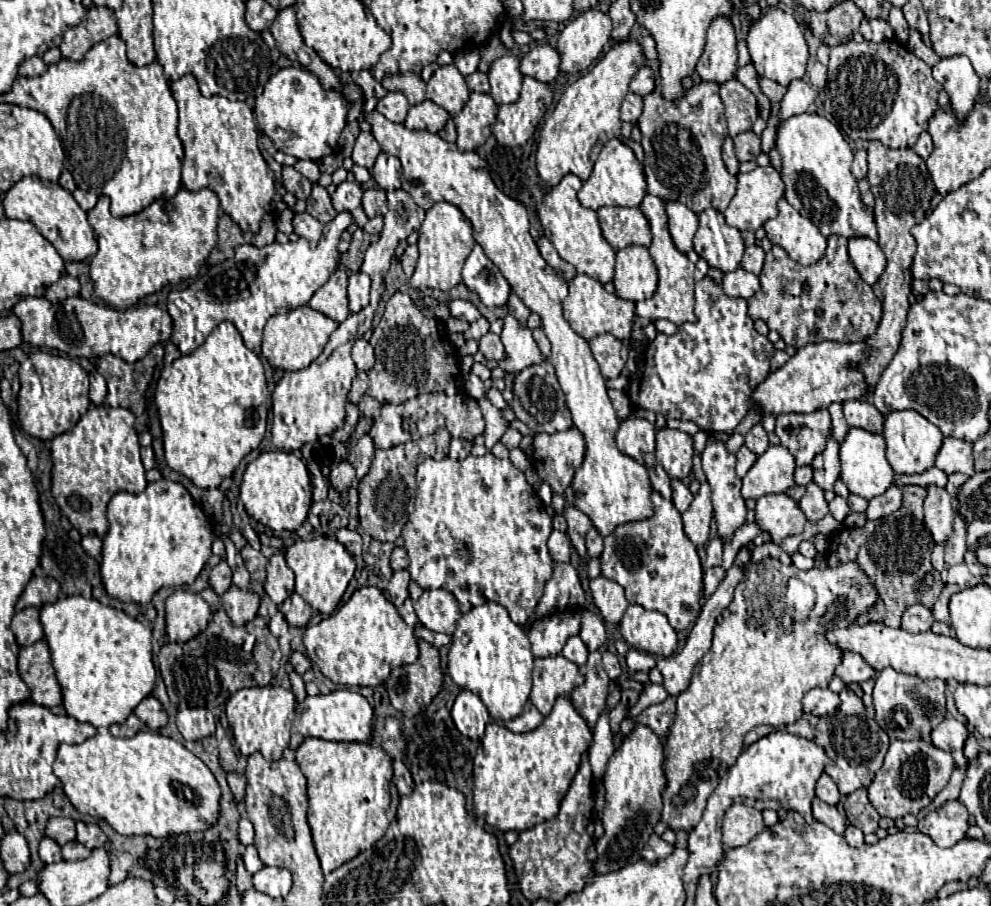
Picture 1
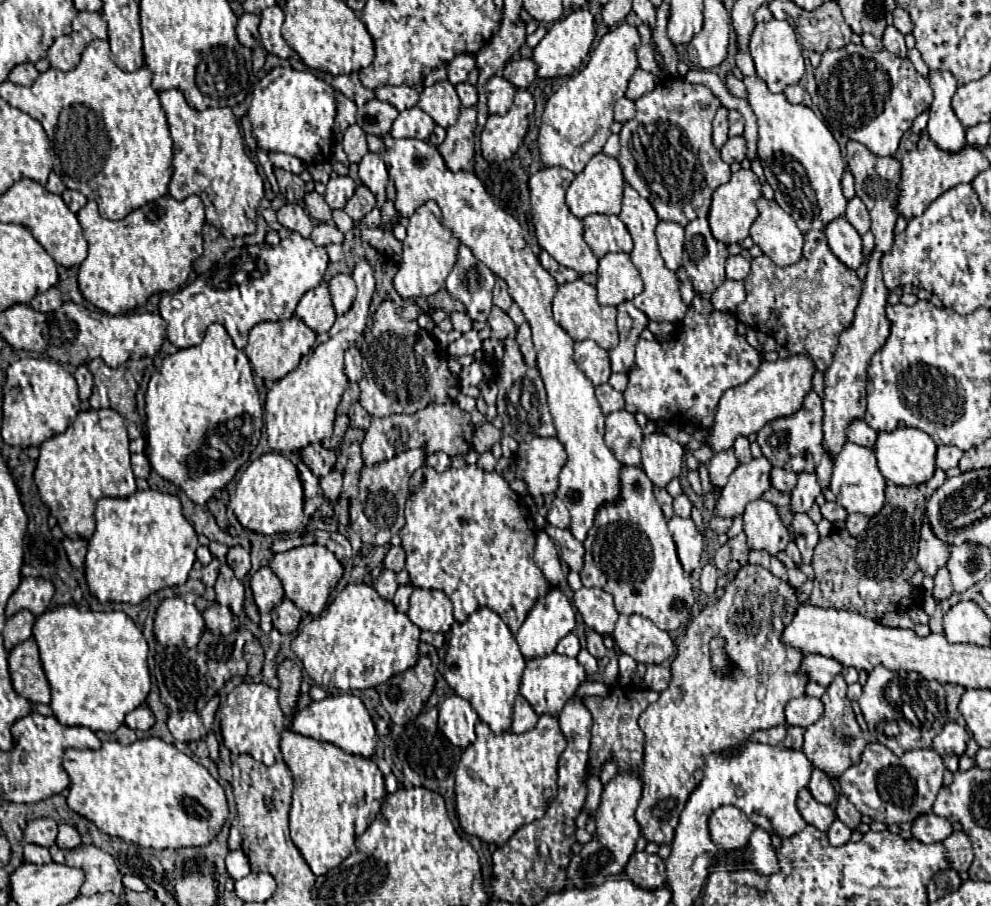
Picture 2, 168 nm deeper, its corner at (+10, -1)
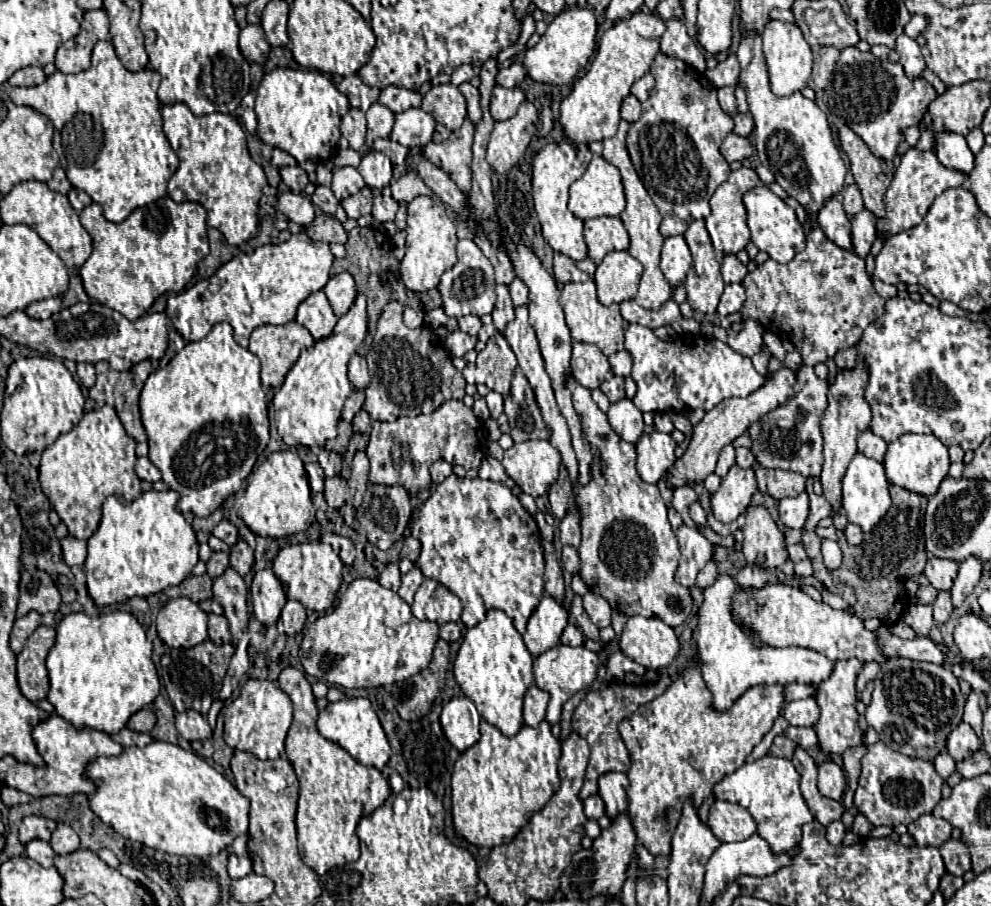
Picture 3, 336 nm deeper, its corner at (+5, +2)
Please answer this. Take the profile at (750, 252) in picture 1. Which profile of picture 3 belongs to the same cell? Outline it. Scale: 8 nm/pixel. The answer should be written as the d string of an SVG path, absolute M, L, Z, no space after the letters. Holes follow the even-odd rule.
M725 256L723 258L723 264L721 264L721 272L723 272L723 280L729 284L729 282L741 282L747 274L747 266L741 264L735 256Z

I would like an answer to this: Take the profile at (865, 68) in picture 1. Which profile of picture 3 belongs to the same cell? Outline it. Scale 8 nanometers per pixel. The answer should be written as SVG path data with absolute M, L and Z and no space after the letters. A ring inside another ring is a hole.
M849 46L845 50L841 50L841 56L837 60L833 78L831 78L831 100L833 100L833 108L831 112L843 122L847 124L857 136L863 138L863 142L869 146L869 150L883 160L893 160L893 156L897 154L897 146L903 138L903 130L905 126L917 126L919 120L923 118L929 102L933 102L937 98L935 88L925 80L925 78L907 78L903 72L903 66L899 62L889 62L889 60L881 60L875 58L871 52L861 52L857 46Z

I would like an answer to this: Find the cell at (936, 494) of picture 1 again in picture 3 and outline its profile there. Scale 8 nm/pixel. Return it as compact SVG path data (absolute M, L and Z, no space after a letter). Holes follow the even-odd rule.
M929 558L925 564L925 576L937 590L951 590L959 564L949 558Z

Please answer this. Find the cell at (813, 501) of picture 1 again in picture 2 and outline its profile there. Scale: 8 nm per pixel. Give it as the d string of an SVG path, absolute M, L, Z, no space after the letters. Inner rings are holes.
M800 513L800 515L794 515L792 527L794 527L794 533L796 533L796 545L802 553L800 565L810 565L812 551L814 551L818 539L820 539L817 525L806 513Z

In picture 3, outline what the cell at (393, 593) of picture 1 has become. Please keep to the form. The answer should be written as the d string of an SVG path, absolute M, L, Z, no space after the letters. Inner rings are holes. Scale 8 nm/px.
M387 564L385 570L379 574L377 582L383 586L383 588L389 588L393 592L399 590L399 584L401 584L401 574L399 574L399 566L397 564Z

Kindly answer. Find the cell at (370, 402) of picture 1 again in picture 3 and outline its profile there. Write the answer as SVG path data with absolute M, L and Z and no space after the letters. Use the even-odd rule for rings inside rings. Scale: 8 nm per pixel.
M359 410L357 414L355 414L355 418L353 418L353 430L355 432L371 432L371 418L369 418L369 414L365 412L365 410Z

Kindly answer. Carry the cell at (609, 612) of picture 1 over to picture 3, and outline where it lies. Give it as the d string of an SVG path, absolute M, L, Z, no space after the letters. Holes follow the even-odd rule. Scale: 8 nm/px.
M587 592L583 596L583 608L587 610L591 622L597 624L599 628L605 628L611 624L611 606L609 602L605 602L605 598L597 596L595 592Z

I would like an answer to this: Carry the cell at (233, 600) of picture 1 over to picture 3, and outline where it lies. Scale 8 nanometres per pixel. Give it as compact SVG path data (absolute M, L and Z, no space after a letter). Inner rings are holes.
M209 614L209 640L215 644L223 644L223 642L231 642L231 632L229 632L229 622L227 618L221 614Z

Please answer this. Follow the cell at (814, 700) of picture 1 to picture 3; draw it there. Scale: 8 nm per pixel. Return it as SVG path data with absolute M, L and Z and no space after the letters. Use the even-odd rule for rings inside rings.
M815 698L793 700L783 708L783 716L791 726L813 726L819 718L819 706Z

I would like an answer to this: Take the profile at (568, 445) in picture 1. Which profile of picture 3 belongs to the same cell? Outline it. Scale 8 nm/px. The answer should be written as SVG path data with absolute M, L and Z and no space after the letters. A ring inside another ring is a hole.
M529 440L505 450L503 466L525 494L537 498L557 480L561 454L549 440Z

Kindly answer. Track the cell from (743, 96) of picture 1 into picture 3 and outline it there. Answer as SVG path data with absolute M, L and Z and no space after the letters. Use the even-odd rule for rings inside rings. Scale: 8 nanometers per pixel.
M737 114L735 118L735 128L733 132L739 136L749 136L753 130L753 116L751 114Z

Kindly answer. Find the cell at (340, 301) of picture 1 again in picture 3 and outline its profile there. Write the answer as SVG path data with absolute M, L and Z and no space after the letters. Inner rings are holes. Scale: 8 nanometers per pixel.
M323 290L313 292L309 298L301 302L295 320L303 324L315 340L327 338L337 324L337 316L333 314L333 308Z

